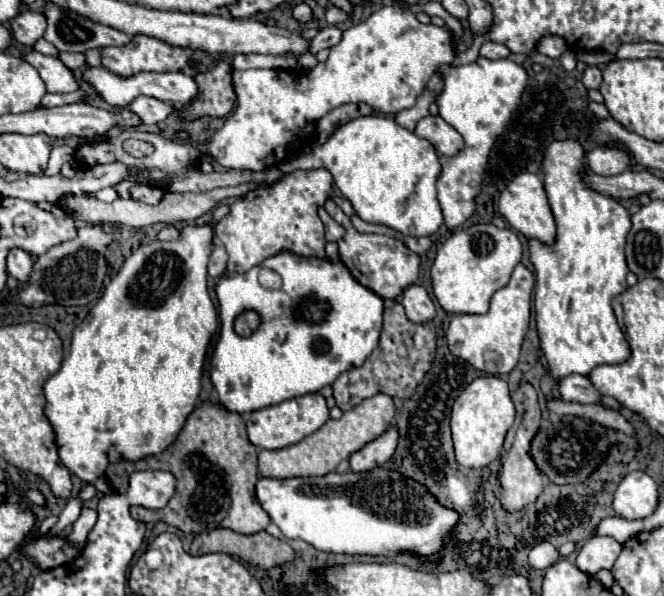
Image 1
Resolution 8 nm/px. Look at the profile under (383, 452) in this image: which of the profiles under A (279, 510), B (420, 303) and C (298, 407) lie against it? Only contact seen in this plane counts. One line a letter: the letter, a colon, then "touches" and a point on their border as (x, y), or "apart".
A: touches (367, 470)
B: apart
C: apart

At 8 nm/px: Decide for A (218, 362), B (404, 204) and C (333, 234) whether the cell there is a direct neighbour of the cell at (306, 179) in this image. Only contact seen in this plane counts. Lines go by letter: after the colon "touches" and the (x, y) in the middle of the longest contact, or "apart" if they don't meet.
A: touches (274, 254)
B: touches (314, 168)
C: touches (322, 223)

